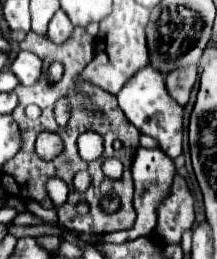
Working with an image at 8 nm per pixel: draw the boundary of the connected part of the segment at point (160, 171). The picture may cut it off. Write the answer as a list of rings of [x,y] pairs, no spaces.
[[[139,147],[135,153],[135,159],[133,159],[133,165],[131,165],[131,173],[133,173],[133,183],[135,183],[135,199],[133,199],[133,205],[137,211],[135,225],[127,231],[103,235],[103,239],[101,239],[103,243],[127,243],[127,241],[133,241],[137,237],[147,237],[153,233],[155,223],[157,223],[157,205],[169,193],[169,187],[171,187],[171,181],[175,175],[175,165],[161,149]]]

